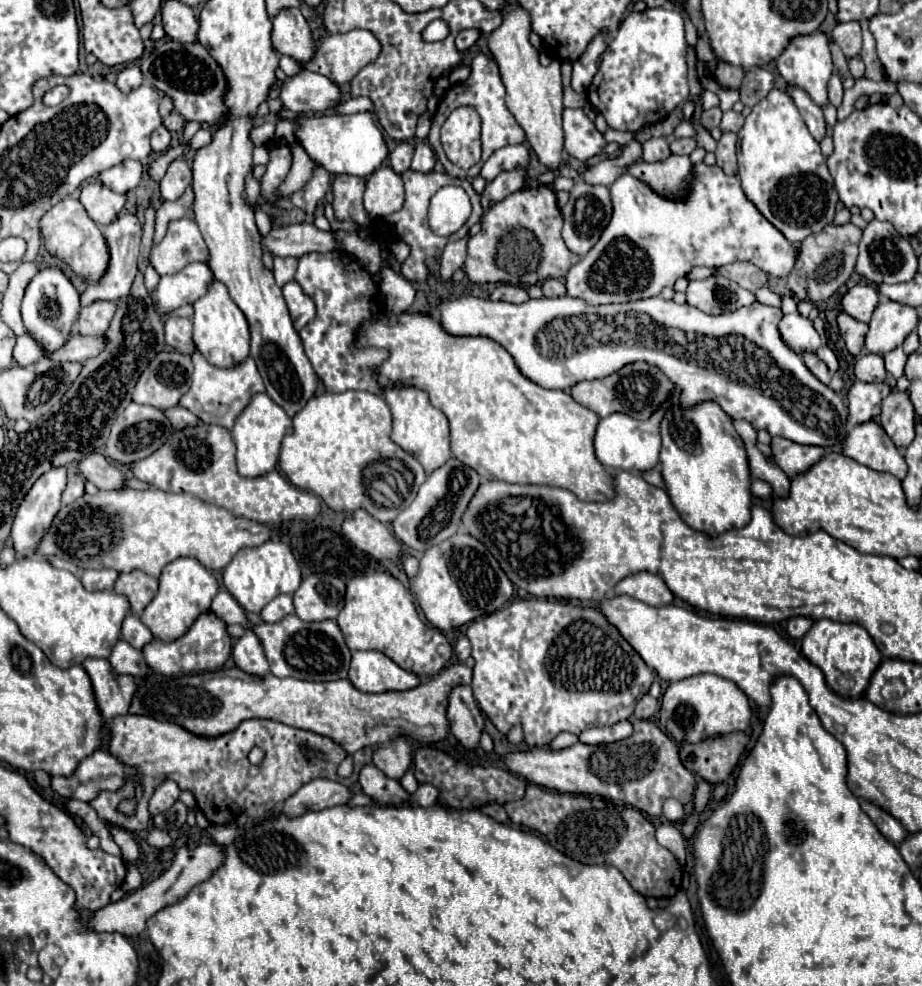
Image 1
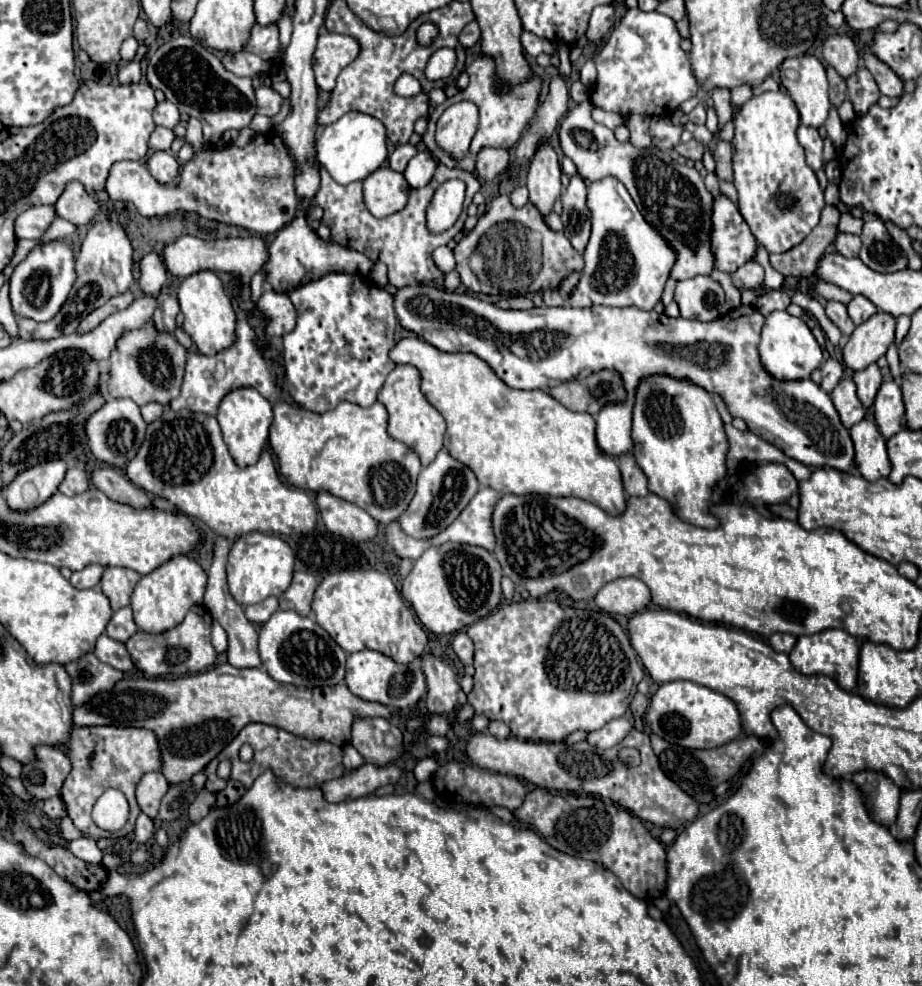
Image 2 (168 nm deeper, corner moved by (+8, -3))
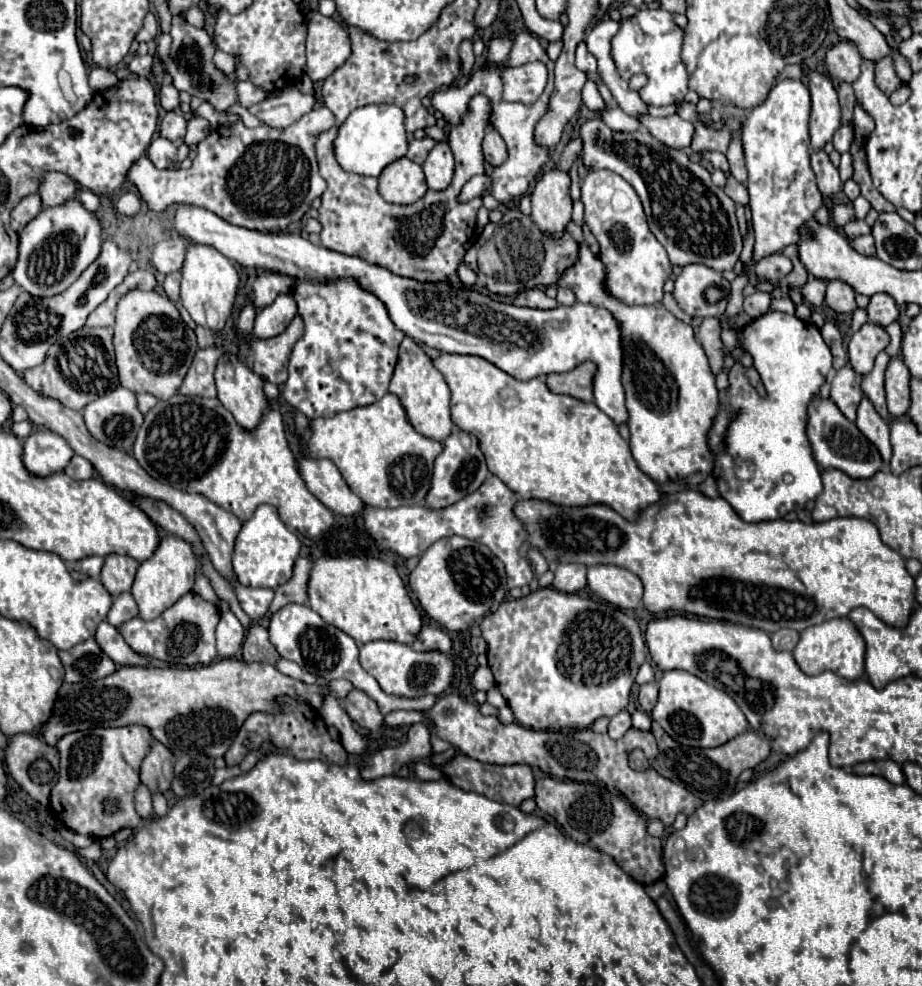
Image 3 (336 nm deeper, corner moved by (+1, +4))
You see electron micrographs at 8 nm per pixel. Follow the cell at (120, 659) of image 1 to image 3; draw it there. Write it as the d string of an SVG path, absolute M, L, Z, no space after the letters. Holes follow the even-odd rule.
M101 622L95 634L97 644L101 646L101 650L117 664L117 666L145 666L147 658L133 652L131 646L123 640L123 636L119 634L119 630L115 626L111 626L109 622Z

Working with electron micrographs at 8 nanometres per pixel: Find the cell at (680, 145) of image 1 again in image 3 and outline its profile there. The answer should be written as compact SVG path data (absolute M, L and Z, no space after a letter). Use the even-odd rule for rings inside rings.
M727 118L725 120L725 130L713 130L709 126L705 126L701 120L695 122L695 134L691 140L691 150L693 152L711 152L711 150L719 150L725 152L729 146L729 140L735 132L739 132L739 122L735 118Z

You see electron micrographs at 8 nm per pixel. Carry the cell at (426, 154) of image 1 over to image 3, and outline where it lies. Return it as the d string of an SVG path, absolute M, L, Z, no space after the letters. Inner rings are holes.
M439 142L423 162L423 172L427 178L427 186L431 190L443 190L449 186L453 176L453 154L447 142Z

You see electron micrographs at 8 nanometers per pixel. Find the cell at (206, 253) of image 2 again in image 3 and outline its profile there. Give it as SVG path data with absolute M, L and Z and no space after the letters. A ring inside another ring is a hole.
M171 234L169 238L161 240L153 252L153 264L155 264L157 272L169 274L169 272L181 270L189 244L193 244L193 240L183 238L179 234Z

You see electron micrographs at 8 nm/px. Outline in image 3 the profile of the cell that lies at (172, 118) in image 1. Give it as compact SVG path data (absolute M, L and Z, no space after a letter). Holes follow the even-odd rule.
M173 84L169 86L161 86L161 92L159 92L159 102L163 106L163 110L179 110L179 104L181 104L181 98L179 98L179 90L175 90Z

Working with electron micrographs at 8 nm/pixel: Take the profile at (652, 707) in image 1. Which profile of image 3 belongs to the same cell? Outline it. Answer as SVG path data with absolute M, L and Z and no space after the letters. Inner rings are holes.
M655 682L643 684L641 690L639 690L639 706L645 712L651 712L653 706L655 706L655 702L657 702L657 684Z

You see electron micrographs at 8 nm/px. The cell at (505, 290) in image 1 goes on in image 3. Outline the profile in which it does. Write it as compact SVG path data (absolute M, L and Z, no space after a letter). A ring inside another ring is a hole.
M533 288L533 290L525 290L521 294L515 296L515 306L529 306L529 308L555 308L557 300L547 298L543 290Z

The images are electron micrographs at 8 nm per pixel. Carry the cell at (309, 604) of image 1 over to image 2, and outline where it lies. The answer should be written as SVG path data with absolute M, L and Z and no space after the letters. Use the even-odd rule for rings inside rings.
M296 571L288 591L284 591L278 597L280 609L290 609L300 615L310 615L312 613L310 605L312 605L312 597L314 597L316 587L318 587L318 579L312 573Z

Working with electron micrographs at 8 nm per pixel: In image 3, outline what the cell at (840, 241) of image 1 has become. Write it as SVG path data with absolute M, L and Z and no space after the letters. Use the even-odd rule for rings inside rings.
M863 234L863 236L851 238L851 246L859 254L865 254L865 256L873 256L875 254L875 242L873 242L873 236L871 234Z

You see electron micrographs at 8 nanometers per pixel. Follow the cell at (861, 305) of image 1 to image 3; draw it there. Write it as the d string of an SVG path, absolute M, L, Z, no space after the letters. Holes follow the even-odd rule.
M873 294L867 306L867 316L871 322L875 324L891 324L893 320L897 320L901 314L901 310L897 308L897 304L893 302L893 298L889 294Z

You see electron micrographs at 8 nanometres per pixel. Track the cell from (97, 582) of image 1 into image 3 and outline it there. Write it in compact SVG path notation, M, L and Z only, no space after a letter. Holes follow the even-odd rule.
M89 556L89 558L83 558L79 562L73 564L73 570L75 572L81 572L81 574L87 574L91 578L99 578L101 574L101 568L103 568L103 558L101 556Z

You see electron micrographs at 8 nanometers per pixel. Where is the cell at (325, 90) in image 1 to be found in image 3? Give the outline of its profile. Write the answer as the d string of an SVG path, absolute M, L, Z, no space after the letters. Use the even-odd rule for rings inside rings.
M239 82L239 104L241 106L253 106L263 102L269 96L269 92L265 92L263 88L255 86L253 82Z

